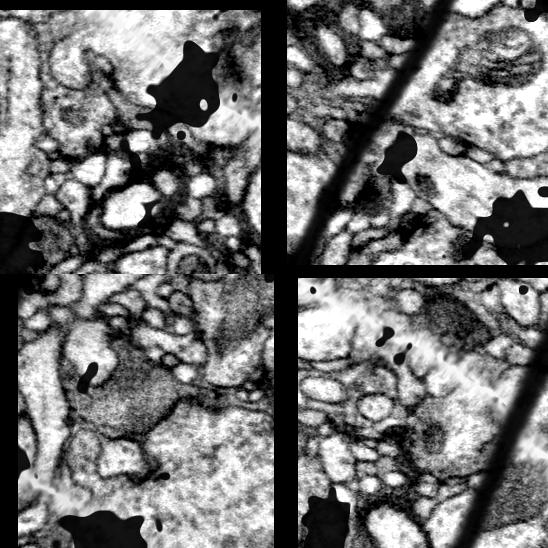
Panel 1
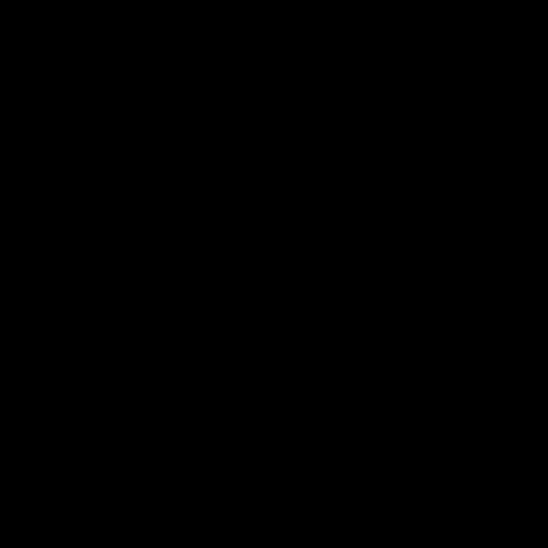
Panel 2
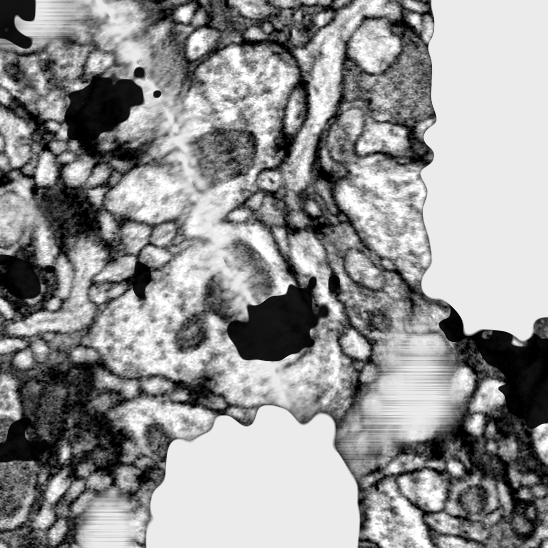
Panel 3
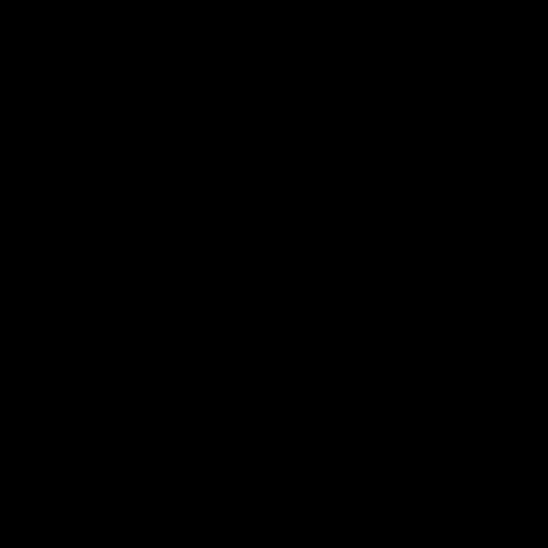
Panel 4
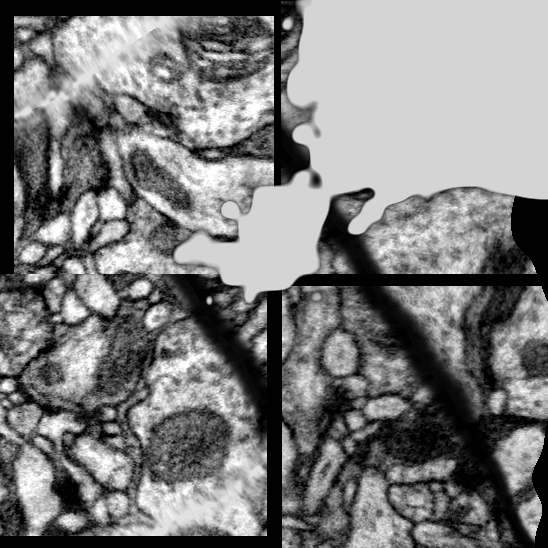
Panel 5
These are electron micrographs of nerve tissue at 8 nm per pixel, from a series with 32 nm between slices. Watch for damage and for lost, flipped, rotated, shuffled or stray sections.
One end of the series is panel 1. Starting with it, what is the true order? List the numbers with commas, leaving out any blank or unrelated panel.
1, 3, 5

